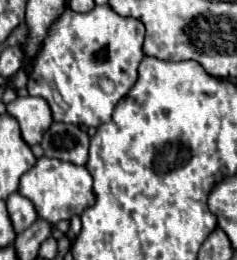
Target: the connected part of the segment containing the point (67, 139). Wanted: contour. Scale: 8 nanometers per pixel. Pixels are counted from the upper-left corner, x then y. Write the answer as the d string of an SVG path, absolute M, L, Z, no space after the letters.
M53 123L43 133L41 149L49 159L85 165L89 151L89 137L81 127L67 123Z

